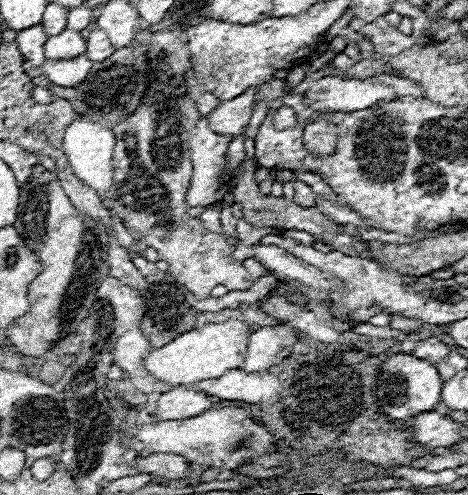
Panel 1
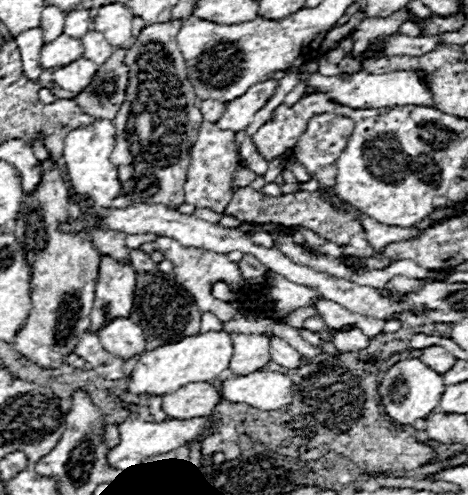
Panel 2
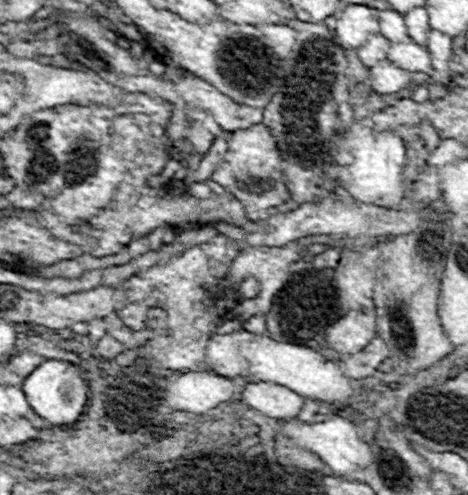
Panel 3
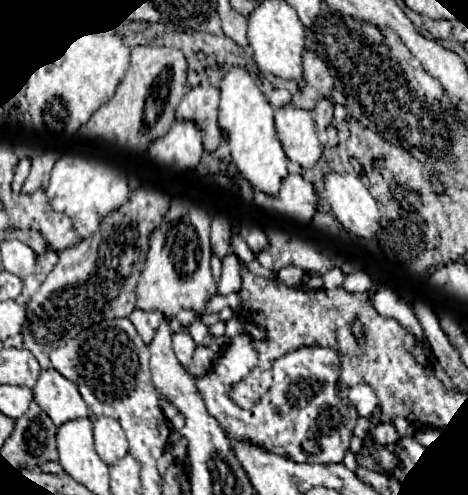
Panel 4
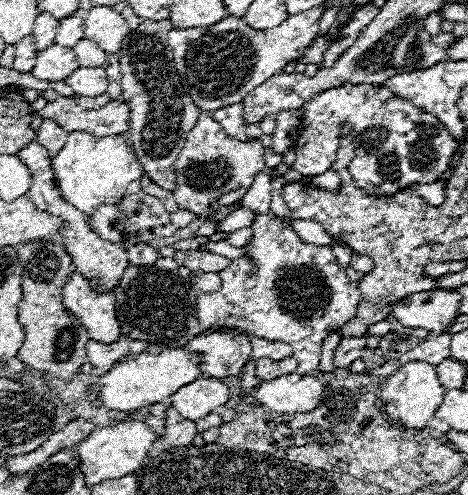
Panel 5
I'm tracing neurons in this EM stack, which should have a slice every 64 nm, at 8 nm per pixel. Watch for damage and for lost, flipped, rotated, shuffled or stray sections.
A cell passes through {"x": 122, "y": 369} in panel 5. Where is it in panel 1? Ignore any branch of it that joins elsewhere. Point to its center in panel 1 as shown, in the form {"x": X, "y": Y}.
{"x": 203, "y": 354}

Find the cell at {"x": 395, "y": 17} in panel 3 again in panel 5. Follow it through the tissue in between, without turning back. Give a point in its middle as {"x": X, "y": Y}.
{"x": 68, "y": 32}

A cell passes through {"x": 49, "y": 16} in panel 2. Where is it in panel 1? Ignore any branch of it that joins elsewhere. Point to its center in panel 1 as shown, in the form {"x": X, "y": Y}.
{"x": 54, "y": 20}

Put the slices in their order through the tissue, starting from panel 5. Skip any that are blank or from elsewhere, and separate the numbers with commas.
5, 4, 3, 2, 1

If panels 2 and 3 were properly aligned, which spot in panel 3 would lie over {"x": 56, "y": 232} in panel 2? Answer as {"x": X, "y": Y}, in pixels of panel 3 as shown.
{"x": 411, "y": 232}

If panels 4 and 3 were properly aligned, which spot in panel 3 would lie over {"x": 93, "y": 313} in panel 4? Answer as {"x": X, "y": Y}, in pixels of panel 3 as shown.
{"x": 291, "y": 90}

